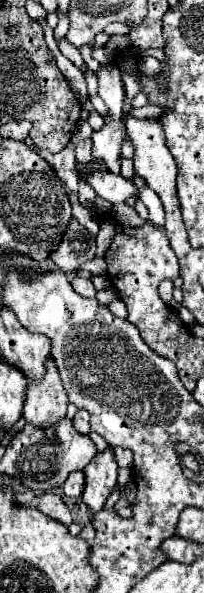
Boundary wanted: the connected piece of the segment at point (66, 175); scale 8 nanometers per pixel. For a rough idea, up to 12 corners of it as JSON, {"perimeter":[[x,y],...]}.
{"perimeter":[[75,144],[59,154],[31,146],[57,172],[67,188],[77,194],[79,178],[75,170]]}

